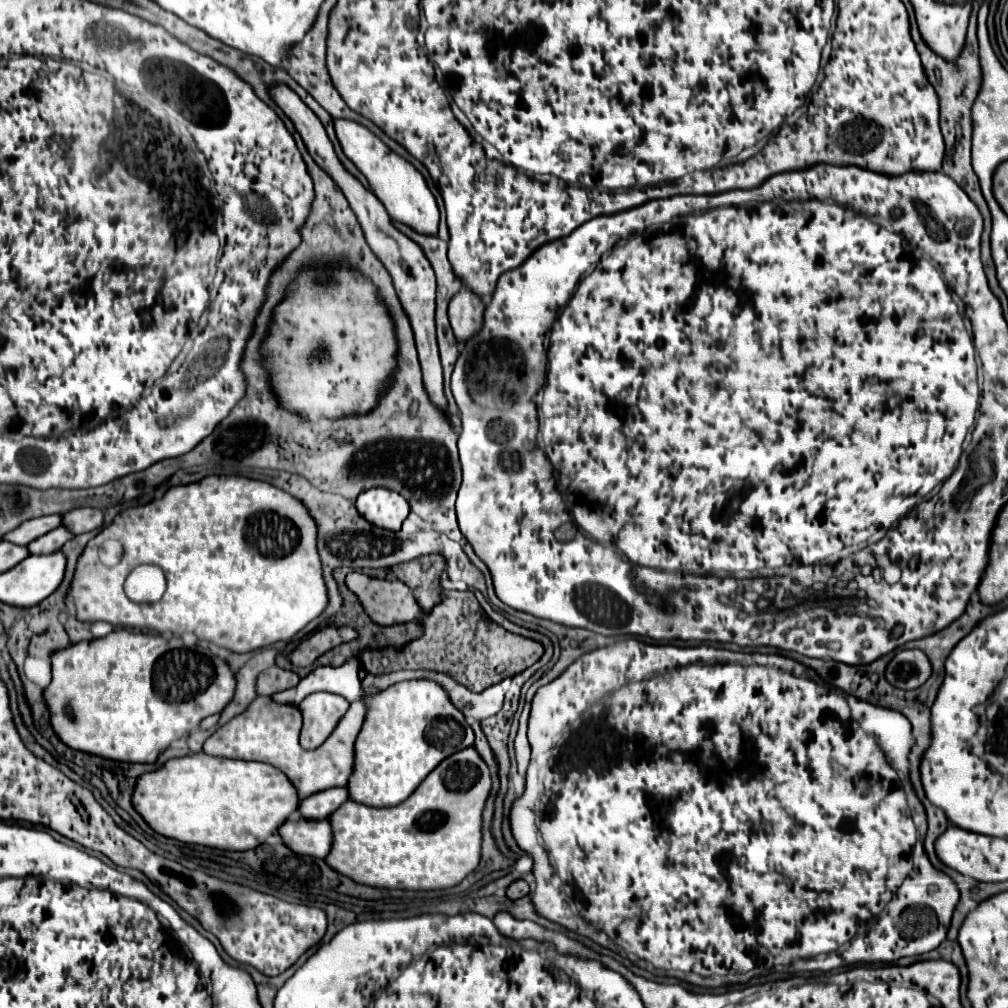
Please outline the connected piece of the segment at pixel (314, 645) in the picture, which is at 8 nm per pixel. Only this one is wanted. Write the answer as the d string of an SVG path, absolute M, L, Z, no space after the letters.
M326 626L326 628L318 630L318 632L314 632L310 638L302 640L296 646L296 650L288 654L288 660L294 666L310 666L310 664L314 664L314 660L318 656L322 656L324 652L328 652L330 648L340 644L340 634L358 634L358 632L354 628L350 628L350 626L342 626L342 628Z

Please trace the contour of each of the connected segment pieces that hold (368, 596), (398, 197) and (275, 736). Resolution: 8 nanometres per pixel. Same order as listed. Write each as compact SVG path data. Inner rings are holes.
M350 572L346 576L346 586L358 596L358 602L372 620L388 618L388 624L400 624L420 616L420 606L416 604L412 590L404 582L388 580L376 582L376 586L368 586L370 578L372 576L360 572ZM390 586L392 598L386 598L386 588L390 590Z
M334 120L334 128L336 128L336 136L340 140L340 146L342 146L344 154L366 176L366 180L370 184L370 190L384 204L390 218L410 226L414 232L436 236L438 234L440 212L438 212L436 200L434 200L432 192L428 190L426 180L422 178L422 174L410 162L406 162L402 156L394 154L384 142L380 142L380 138L376 138L362 124L350 122L350 120Z
M258 696L248 704L248 708L232 718L228 724L220 726L206 742L204 752L210 756L222 756L222 758L238 758L238 760L256 760L256 762L268 762L282 770L288 780L292 780L296 792L300 798L306 798L310 794L346 786L348 778L354 768L354 740L362 728L366 714L366 706L362 702L354 702L346 716L338 722L336 730L326 738L322 746L316 750L304 750L298 742L300 738L300 710L294 704L280 704L272 698Z

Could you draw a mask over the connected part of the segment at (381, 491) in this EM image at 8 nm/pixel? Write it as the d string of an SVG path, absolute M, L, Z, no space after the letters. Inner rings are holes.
M372 488L368 492L362 492L356 500L356 510L370 522L376 524L378 528L386 530L400 530L402 522L406 520L410 508L408 502L386 488Z

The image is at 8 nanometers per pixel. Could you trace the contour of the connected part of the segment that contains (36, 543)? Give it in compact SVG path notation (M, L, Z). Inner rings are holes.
M56 528L36 540L32 540L26 548L28 548L28 554L50 554L50 552L56 552L64 546L66 540L70 540L72 534L66 530L66 528Z

